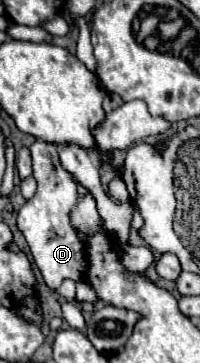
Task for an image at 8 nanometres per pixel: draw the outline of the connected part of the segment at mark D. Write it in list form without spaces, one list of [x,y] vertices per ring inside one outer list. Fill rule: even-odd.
[[[35,141],[31,145],[31,157],[33,157],[33,177],[37,179],[37,193],[33,199],[29,199],[19,215],[17,215],[17,227],[25,235],[31,255],[43,275],[43,281],[49,289],[57,291],[63,279],[79,281],[85,273],[87,261],[83,257],[83,243],[79,241],[75,229],[71,229],[69,213],[77,203],[77,183],[73,177],[61,167],[57,145]]]

